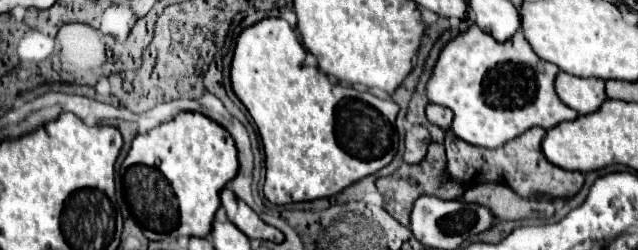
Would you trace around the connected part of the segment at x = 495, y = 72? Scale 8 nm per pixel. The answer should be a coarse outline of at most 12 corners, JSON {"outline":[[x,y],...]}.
{"outline":[[473,24],[441,48],[429,102],[497,148],[603,104],[523,32]]}

